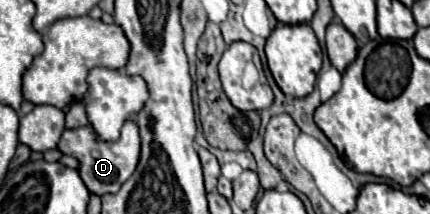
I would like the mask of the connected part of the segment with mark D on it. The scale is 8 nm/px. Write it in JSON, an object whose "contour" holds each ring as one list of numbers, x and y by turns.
{"contour":[[132,119,124,121,120,139,116,139,116,141,100,141,100,137,96,137,96,133,92,133,92,125,84,125,80,129,64,129,58,149,60,149,60,153,72,155,78,159,78,163,80,163,78,173,90,193,96,193,96,195,116,193,122,187,122,183,134,173,138,157,140,157,138,125]]}

